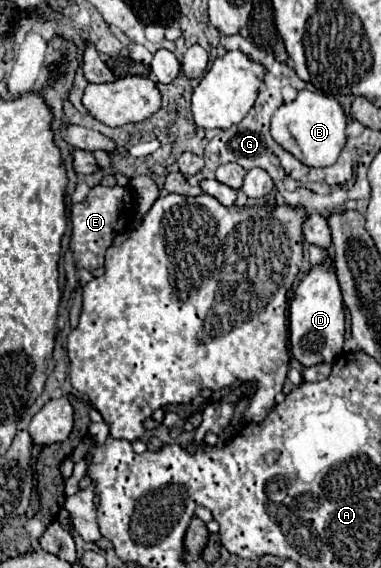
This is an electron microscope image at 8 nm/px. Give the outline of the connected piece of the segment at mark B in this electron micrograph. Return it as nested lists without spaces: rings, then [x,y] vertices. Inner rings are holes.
[[[304,89],[292,103],[282,105],[274,113],[270,135],[300,163],[308,167],[328,167],[338,159],[346,143],[346,115],[334,97]]]

